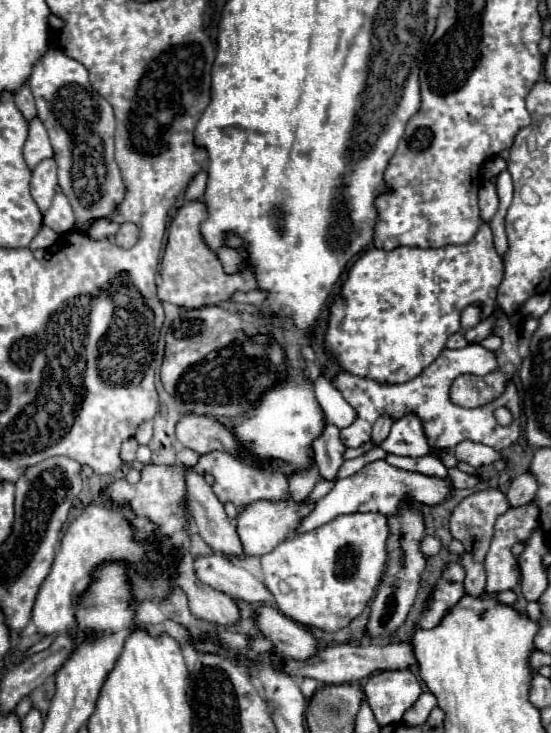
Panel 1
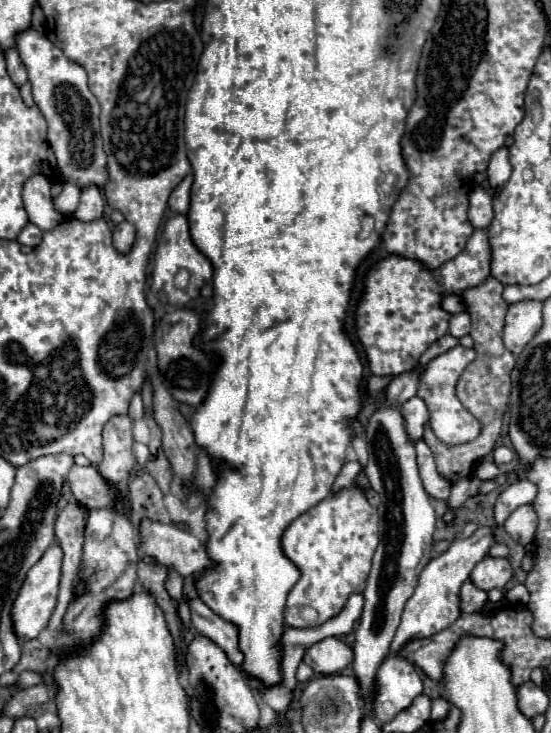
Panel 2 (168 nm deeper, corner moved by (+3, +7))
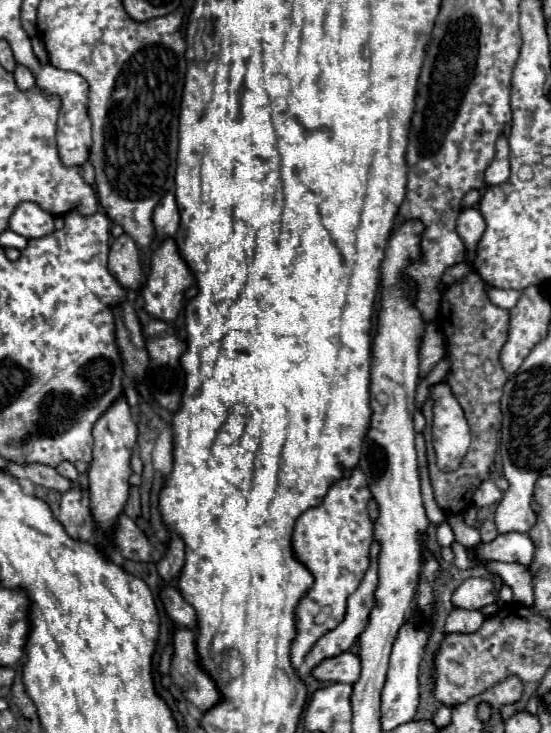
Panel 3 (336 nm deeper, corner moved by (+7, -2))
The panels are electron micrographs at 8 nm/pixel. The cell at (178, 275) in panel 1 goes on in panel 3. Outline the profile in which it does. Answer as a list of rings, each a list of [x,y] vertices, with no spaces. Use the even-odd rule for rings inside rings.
[[[169,238],[165,240],[159,250],[155,250],[153,258],[151,258],[151,272],[147,278],[147,284],[143,286],[145,290],[145,300],[143,300],[143,308],[147,310],[149,316],[163,320],[163,322],[173,322],[183,306],[183,292],[185,288],[189,288],[193,284],[193,274],[189,272],[185,260],[179,256],[175,242]]]

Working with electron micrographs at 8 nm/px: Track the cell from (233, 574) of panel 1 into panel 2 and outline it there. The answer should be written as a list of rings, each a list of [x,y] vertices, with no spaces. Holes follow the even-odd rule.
[[[143,519],[139,535],[141,535],[141,543],[139,543],[141,553],[155,557],[161,565],[175,569],[181,577],[203,573],[205,569],[215,565],[213,559],[209,557],[205,545],[197,537],[193,537],[189,531],[183,531],[183,529],[175,527],[175,525],[163,525],[163,523],[155,523],[155,521]]]

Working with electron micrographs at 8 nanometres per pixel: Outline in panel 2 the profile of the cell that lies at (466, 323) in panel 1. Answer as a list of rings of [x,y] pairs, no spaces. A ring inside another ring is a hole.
[[[447,295],[447,299],[443,299],[443,309],[449,311],[451,315],[455,315],[455,313],[461,313],[465,307],[463,307],[463,303],[461,303],[461,297],[457,297],[457,295]]]

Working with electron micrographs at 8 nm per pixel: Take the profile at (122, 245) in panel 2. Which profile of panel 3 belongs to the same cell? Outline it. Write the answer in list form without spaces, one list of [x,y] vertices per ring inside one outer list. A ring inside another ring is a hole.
[[[123,234],[115,238],[109,252],[109,272],[117,278],[117,282],[131,292],[137,292],[141,284],[147,280],[141,262],[139,262],[139,248],[131,236]]]

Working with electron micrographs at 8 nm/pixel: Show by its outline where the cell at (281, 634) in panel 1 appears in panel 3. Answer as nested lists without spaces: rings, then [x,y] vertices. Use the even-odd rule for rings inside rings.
[[[343,652],[335,658],[323,660],[315,670],[313,676],[323,682],[345,682],[355,684],[361,676],[361,660],[357,654]]]

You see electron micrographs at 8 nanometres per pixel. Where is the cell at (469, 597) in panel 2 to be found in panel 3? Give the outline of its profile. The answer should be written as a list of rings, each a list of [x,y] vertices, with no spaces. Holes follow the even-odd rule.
[[[453,608],[447,624],[445,624],[445,632],[447,634],[473,634],[481,628],[485,616],[479,610],[461,610],[461,608]]]

